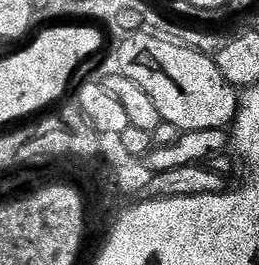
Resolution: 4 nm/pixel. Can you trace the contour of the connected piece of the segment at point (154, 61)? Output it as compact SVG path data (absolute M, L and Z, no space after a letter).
M131 33L125 39L119 47L118 74L149 93L168 128L176 127L176 132L182 133L197 129L227 129L234 124L240 96L236 88L221 77L221 69L217 69L212 56L182 47L180 43L170 43L154 33Z

